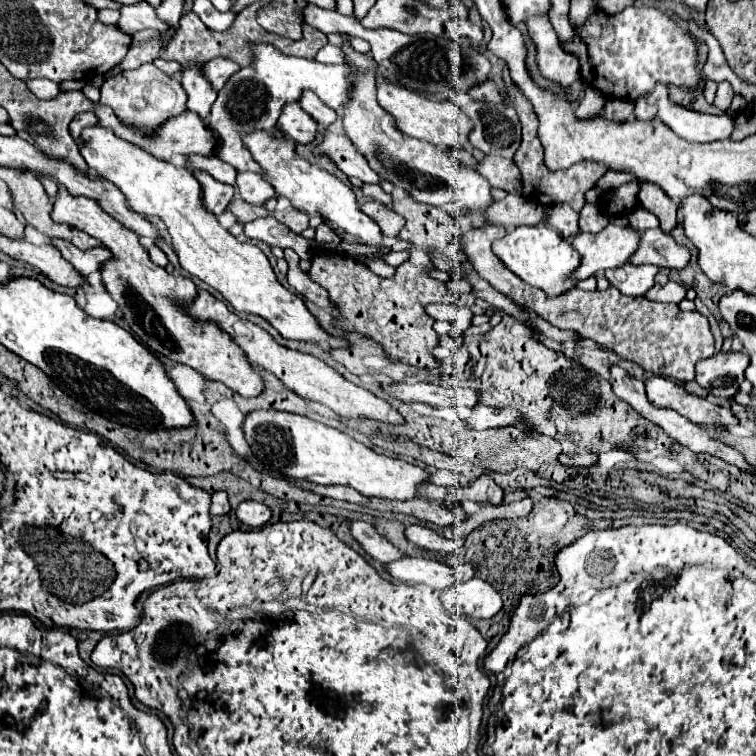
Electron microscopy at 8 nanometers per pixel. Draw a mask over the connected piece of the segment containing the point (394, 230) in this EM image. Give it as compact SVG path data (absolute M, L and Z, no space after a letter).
M368 200L368 202L364 202L362 206L360 206L360 210L366 214L366 216L370 216L378 226L380 226L380 230L384 232L384 236L398 236L398 232L400 232L400 228L404 226L404 218L402 216L398 216L394 210L390 210L390 208L386 208L384 204L378 204L378 202L374 202L374 200Z

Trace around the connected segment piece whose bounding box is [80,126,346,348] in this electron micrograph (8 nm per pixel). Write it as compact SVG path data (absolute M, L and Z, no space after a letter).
M94 126L94 128L86 128L82 132L82 156L88 164L90 170L96 170L98 176L104 176L108 182L112 182L128 200L130 208L134 212L140 212L140 214L152 214L152 216L158 216L166 228L170 230L170 236L172 236L172 248L180 260L180 266L190 274L190 276L196 276L200 278L202 282L206 282L208 286L212 286L214 290L218 290L230 304L236 312L246 312L246 314L258 314L262 318L266 318L284 338L292 338L292 340L312 340L312 342L328 342L330 346L344 346L346 342L340 340L340 338L332 338L328 336L324 330L318 328L314 316L306 310L304 306L304 300L298 296L298 294L292 294L290 290L286 290L278 280L276 280L276 274L268 262L268 258L264 256L264 252L250 244L250 242L238 242L226 228L220 226L216 214L212 214L210 210L206 210L204 206L204 200L202 200L202 186L200 182L184 168L176 168L174 164L170 162L164 162L164 160L158 160L154 158L152 154L144 152L142 148L138 146L132 146L130 142L124 142L122 138L114 136L112 130L108 128L100 128L100 126Z

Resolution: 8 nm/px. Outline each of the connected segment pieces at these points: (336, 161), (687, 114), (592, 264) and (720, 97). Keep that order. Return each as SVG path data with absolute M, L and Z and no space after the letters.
M322 130L324 140L316 146L314 156L316 158L330 158L332 164L342 170L346 176L356 176L366 184L378 184L380 178L376 176L376 172L372 172L368 168L368 162L364 160L364 156L360 156L360 152L352 146L352 142L346 136L334 134L332 130Z
M658 82L654 90L646 94L646 102L656 106L658 118L680 138L688 142L708 142L726 140L732 134L732 118L726 114L712 116L704 112L694 112L680 104L674 104L668 94L668 86Z
M608 224L598 234L576 234L572 246L580 252L580 266L572 272L572 280L586 280L598 270L626 264L628 256L638 248L640 232L630 226Z
M720 82L718 84L718 90L716 90L716 98L714 98L714 106L718 108L718 110L726 110L728 108L728 104L732 102L732 98L734 98L734 90L732 90L732 86L728 84L728 82Z

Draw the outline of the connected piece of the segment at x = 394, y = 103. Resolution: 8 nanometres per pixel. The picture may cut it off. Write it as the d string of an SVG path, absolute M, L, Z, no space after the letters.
M384 74L376 76L376 88L378 88L378 104L390 112L396 120L396 126L406 132L412 138L420 138L424 142L430 142L434 146L444 146L444 148L468 148L468 132L472 130L472 122L456 108L456 104L448 100L428 100L408 88L404 88L398 82L388 80Z

